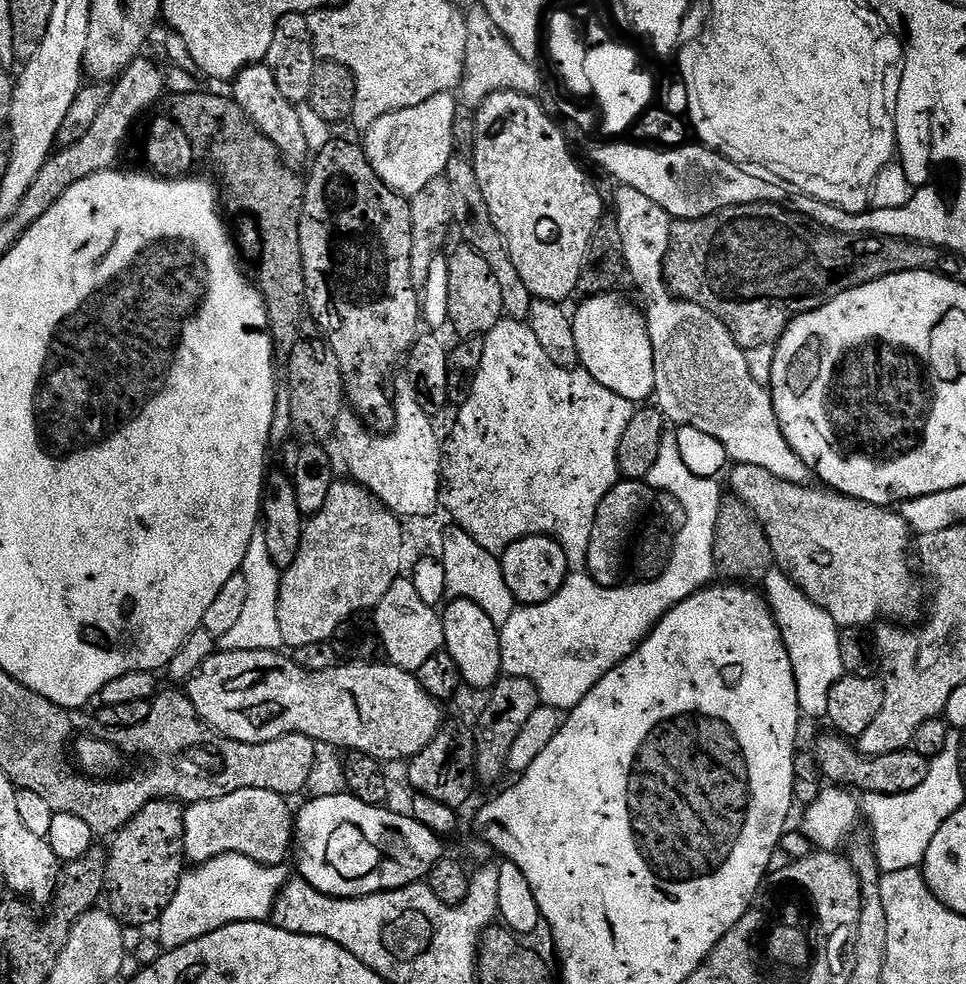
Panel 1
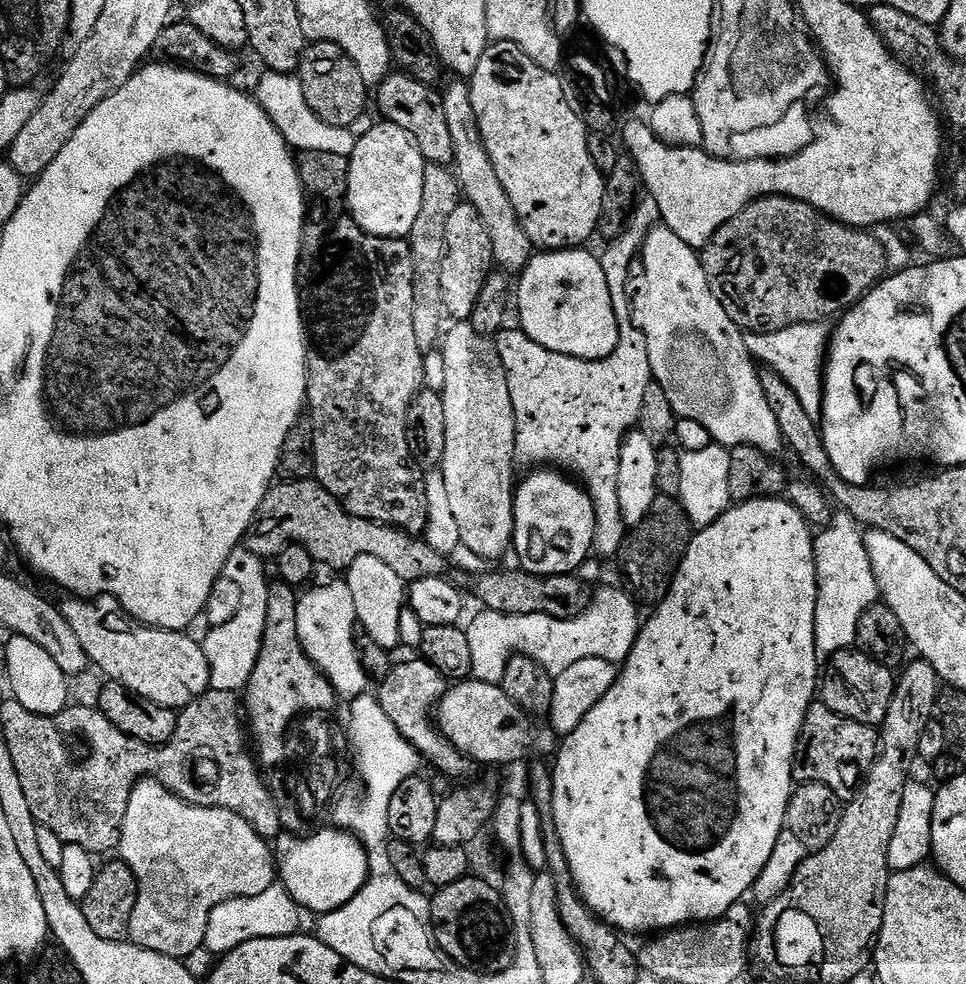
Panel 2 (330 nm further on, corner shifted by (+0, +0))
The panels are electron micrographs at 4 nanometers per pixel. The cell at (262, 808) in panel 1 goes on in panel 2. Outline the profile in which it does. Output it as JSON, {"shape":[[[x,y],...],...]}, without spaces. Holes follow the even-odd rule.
{"shape":[[[143,778],[136,782],[130,794],[130,802],[126,806],[126,818],[122,822],[122,834],[118,849],[119,859],[130,866],[134,878],[138,882],[138,898],[134,906],[134,914],[130,914],[130,930],[128,940],[131,943],[142,946],[146,950],[154,950],[154,954],[166,954],[170,958],[183,961],[184,957],[194,954],[194,950],[204,947],[206,938],[206,922],[210,922],[210,914],[214,906],[218,906],[224,900],[230,898],[242,898],[262,894],[262,890],[270,890],[272,884],[277,883],[276,857],[274,848],[263,836],[257,834],[248,824],[246,818],[242,818],[238,812],[232,812],[229,808],[202,808],[198,805],[187,804],[170,791],[164,788],[163,783],[156,778]]]}

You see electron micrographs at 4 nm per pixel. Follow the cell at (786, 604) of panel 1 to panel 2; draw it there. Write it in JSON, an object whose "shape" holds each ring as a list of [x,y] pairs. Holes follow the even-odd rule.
{"shape":[[[836,514],[832,523],[821,527],[815,533],[812,541],[814,558],[816,559],[816,581],[818,582],[818,602],[816,603],[816,617],[814,618],[814,642],[816,654],[820,658],[830,658],[834,653],[855,645],[858,634],[858,622],[862,614],[872,604],[877,603],[880,596],[880,587],[876,581],[874,570],[870,566],[870,554],[864,545],[864,532],[854,526],[847,515]]]}

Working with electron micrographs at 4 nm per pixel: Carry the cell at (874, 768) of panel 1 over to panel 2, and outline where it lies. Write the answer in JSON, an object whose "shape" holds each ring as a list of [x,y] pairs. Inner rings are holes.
{"shape":[[[813,702],[806,710],[806,718],[800,727],[800,737],[796,743],[796,759],[792,762],[792,779],[797,785],[825,784],[834,790],[841,801],[847,802],[856,794],[856,789],[864,783],[876,754],[880,750],[880,733],[873,725],[854,722],[834,714],[822,702]]]}

